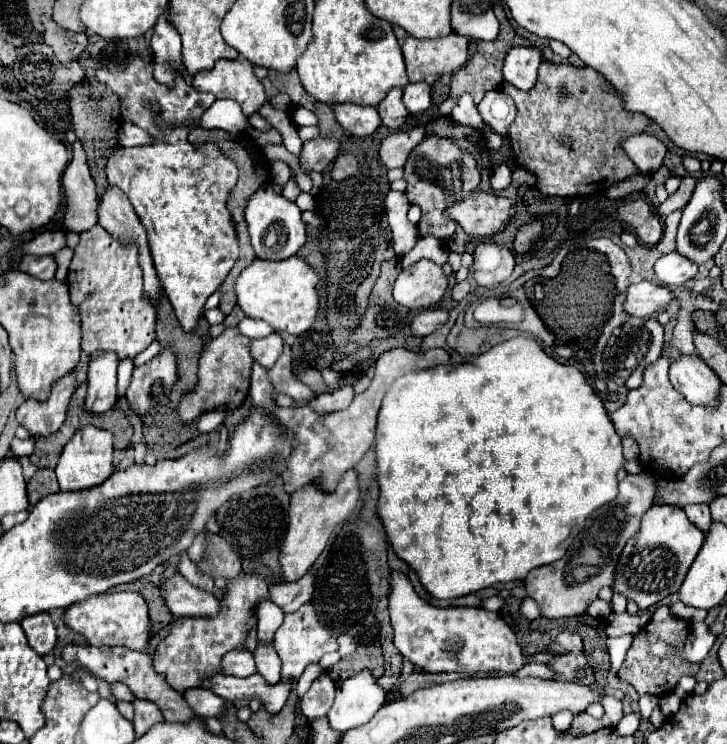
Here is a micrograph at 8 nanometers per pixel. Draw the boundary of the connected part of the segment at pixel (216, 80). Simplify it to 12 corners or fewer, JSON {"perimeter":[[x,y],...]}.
{"perimeter":[[246,58],[192,76],[198,92],[236,100],[246,116],[266,102]]}

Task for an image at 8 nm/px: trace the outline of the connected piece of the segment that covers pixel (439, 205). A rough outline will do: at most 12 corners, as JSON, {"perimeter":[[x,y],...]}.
{"perimeter":[[426,136],[408,156],[420,236],[446,240],[446,210],[480,184],[476,160],[452,138]]}

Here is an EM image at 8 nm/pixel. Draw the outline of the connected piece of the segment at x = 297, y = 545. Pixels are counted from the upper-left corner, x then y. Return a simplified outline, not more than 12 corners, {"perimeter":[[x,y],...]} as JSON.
{"perimeter":[[310,482],[292,494],[280,564],[296,582],[352,516],[352,490]]}

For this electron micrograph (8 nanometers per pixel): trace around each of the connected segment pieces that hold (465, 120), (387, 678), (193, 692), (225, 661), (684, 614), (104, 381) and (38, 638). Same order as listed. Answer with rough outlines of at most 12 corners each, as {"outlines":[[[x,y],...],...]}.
{"outlines":[[[466,94],[452,108],[452,118],[458,124],[482,128],[476,104]],[[380,598],[376,618],[386,660],[378,682],[388,692],[402,672],[402,654],[392,644],[388,600]],[[190,688],[182,696],[194,714],[222,714],[224,700],[208,688]],[[232,650],[222,656],[222,674],[252,676],[252,652]],[[682,602],[672,606],[672,612],[684,620],[702,622],[706,610],[690,608]],[[114,354],[88,366],[86,408],[106,412],[118,400]],[[48,612],[26,616],[20,622],[40,656],[56,644]]]}

